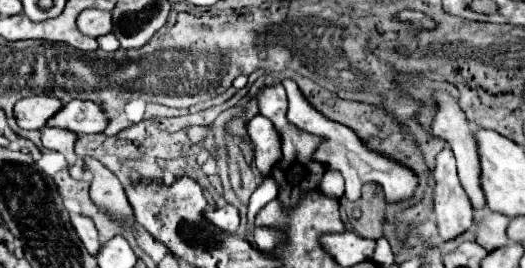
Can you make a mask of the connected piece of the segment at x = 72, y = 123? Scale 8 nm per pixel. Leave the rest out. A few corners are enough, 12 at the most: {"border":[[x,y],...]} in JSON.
{"border":[[73,100],[49,122],[77,134],[107,128],[105,110],[91,100]]}

